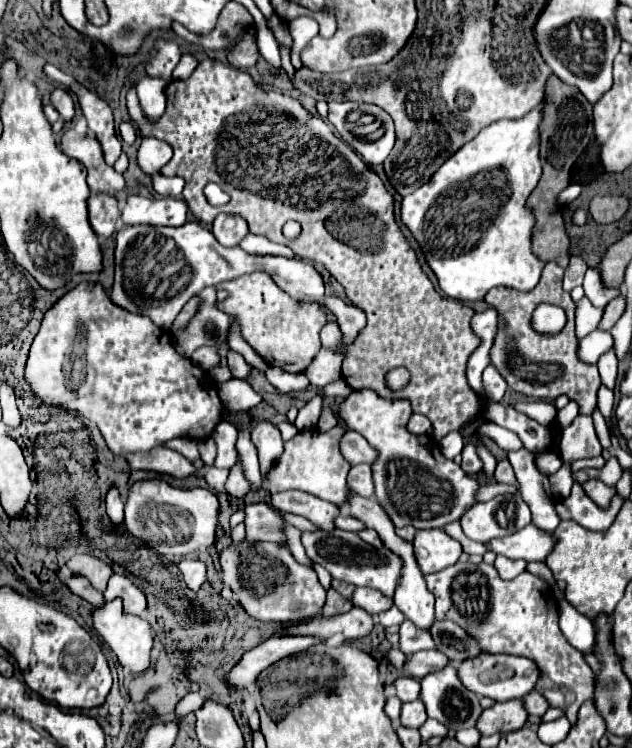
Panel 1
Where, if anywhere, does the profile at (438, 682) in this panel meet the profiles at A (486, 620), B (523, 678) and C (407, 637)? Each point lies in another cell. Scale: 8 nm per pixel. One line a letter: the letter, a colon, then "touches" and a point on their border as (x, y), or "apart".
A: apart
B: touches (464, 685)
C: apart

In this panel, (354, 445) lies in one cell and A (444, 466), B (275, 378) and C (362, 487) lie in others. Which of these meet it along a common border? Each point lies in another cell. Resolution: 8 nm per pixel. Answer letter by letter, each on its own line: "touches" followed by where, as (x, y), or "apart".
A: touches (368, 442)
B: apart
C: touches (360, 463)

